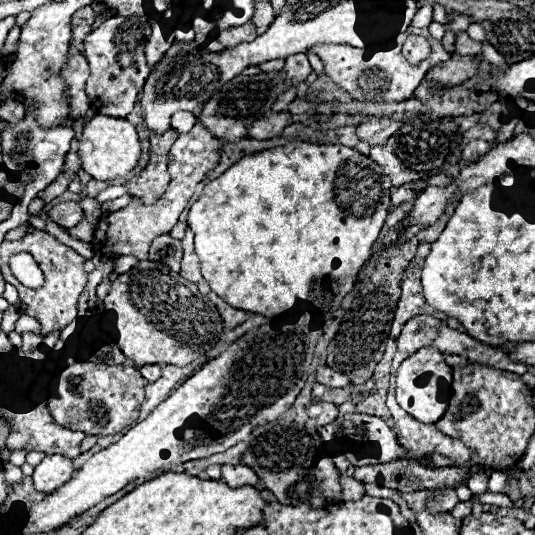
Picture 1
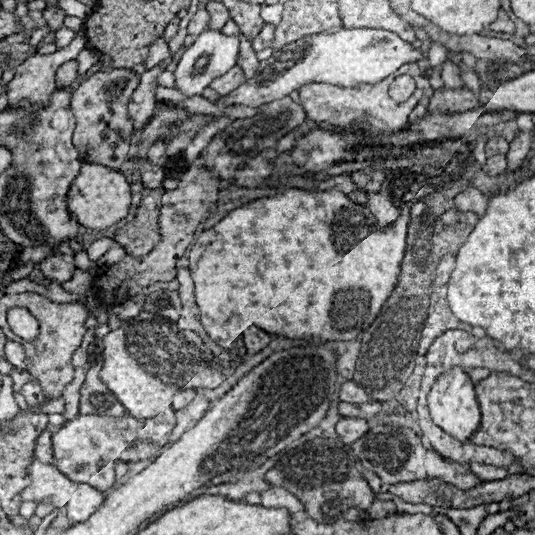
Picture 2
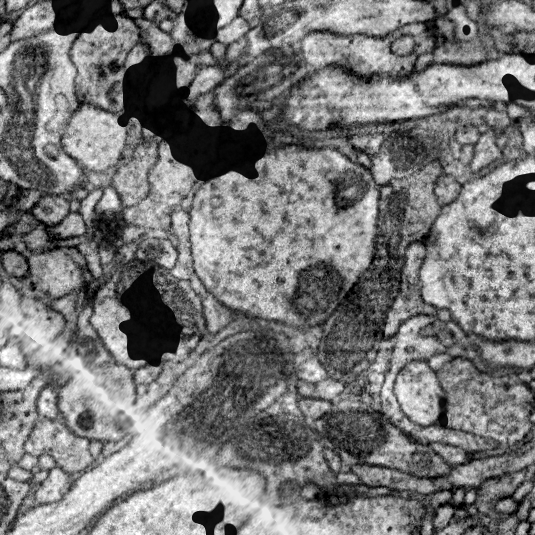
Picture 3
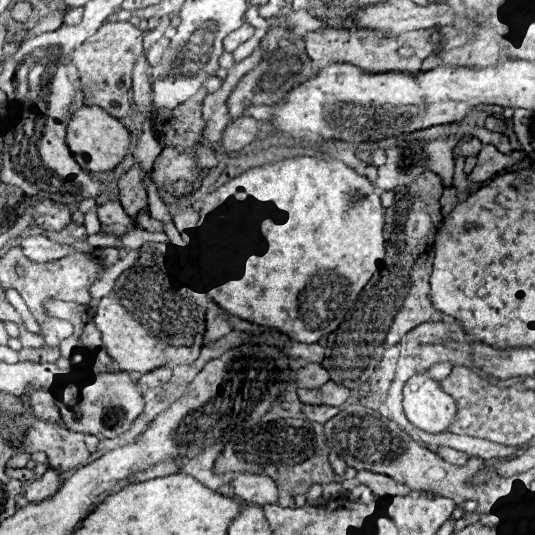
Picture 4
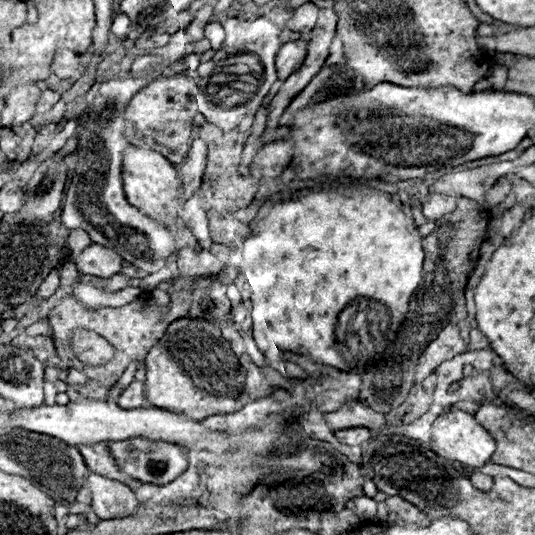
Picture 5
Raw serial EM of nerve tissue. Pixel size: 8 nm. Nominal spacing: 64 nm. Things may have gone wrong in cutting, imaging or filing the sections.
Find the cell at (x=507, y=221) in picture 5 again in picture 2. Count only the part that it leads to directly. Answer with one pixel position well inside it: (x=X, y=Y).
(x=519, y=148)

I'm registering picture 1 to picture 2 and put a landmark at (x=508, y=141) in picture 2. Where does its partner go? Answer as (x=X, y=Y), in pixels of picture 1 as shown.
(x=488, y=131)

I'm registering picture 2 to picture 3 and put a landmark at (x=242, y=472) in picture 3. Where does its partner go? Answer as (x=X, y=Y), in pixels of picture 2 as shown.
(x=284, y=494)

